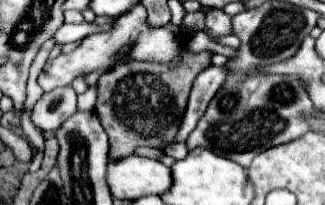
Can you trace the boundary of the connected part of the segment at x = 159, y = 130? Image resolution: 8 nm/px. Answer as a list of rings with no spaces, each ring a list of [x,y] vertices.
[[[185,51],[183,65],[177,67],[159,63],[125,63],[115,65],[107,73],[103,73],[97,81],[95,111],[105,133],[109,135],[109,159],[125,159],[143,145],[153,147],[173,143],[187,107],[191,85],[195,77],[209,65],[211,53],[193,55]]]

